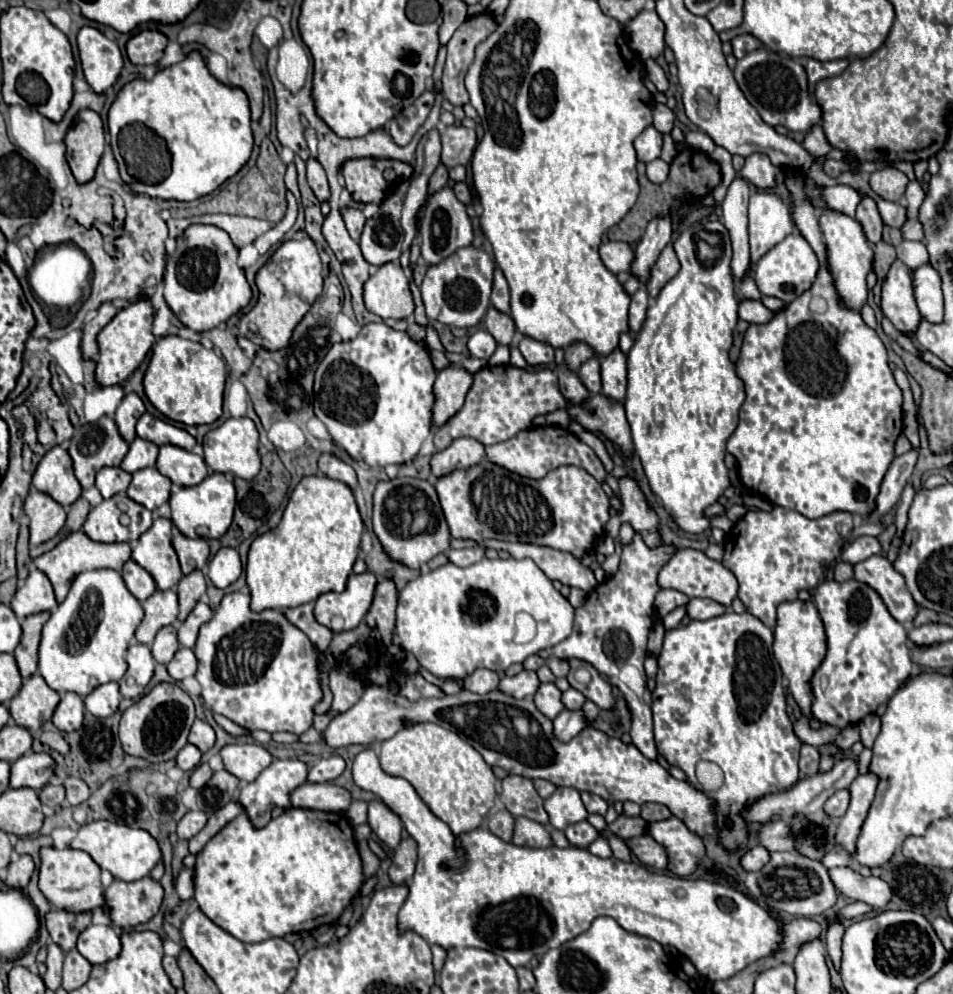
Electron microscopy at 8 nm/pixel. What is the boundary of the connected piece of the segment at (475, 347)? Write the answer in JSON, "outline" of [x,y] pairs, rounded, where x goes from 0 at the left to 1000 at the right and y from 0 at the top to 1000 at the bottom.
{"outline":[[[502,331],[493,337],[491,341],[491,351],[493,351],[493,357],[495,359],[502,359],[502,361],[514,361],[516,355],[520,353],[520,343],[518,339],[510,333],[510,331]]]}

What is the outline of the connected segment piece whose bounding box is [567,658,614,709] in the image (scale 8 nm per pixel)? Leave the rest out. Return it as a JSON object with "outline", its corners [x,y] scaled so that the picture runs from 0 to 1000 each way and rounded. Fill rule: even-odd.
{"outline":[[[601,662],[597,663],[596,666],[598,668],[598,675],[595,683],[598,691],[602,691],[609,697],[613,697],[613,701],[623,705],[630,713],[640,713],[644,709],[644,699],[642,699],[642,691],[638,689],[638,685],[634,685],[634,681],[630,681],[630,677],[621,669],[617,669],[617,667],[609,665],[609,663]],[[609,671],[617,673],[619,679],[621,679],[617,689],[611,689],[609,685],[604,685],[603,675]]]}

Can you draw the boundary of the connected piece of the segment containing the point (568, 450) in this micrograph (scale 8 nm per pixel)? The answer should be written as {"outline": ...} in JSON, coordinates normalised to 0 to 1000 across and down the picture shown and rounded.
{"outline":[[[569,428],[569,430],[552,432],[552,434],[546,434],[544,438],[539,438],[537,442],[533,442],[533,444],[510,450],[508,454],[510,454],[512,464],[516,464],[516,466],[520,466],[520,468],[546,478],[546,480],[569,482],[577,472],[583,472],[588,468],[604,468],[604,470],[611,470],[617,476],[621,476],[627,484],[636,482],[636,472],[630,466],[630,462],[625,460],[625,456],[592,430]]]}

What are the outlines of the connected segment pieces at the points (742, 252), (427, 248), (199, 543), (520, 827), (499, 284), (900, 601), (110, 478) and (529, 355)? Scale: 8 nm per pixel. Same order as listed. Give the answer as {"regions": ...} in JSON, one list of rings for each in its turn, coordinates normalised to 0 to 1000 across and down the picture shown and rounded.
{"regions":[[[[770,178],[770,182],[764,188],[762,200],[758,204],[760,212],[760,226],[766,234],[768,242],[768,275],[774,283],[779,301],[797,301],[797,293],[789,281],[789,277],[783,277],[787,269],[787,246],[785,246],[785,198],[787,188],[781,178]]],[[[466,188],[462,194],[455,194],[449,202],[443,226],[441,226],[441,248],[443,248],[443,259],[451,267],[460,267],[466,263],[466,259],[472,259],[478,251],[495,246],[497,234],[495,234],[495,222],[489,214],[487,204],[478,200],[472,188]]],[[[185,530],[180,532],[180,550],[189,562],[193,578],[201,576],[204,572],[214,572],[214,568],[218,566],[218,546],[214,542],[193,540]]],[[[541,822],[537,848],[548,852],[579,852],[581,850],[577,836],[571,830],[552,822]]],[[[523,269],[518,271],[518,281],[516,281],[516,307],[527,315],[533,315],[533,311],[535,311],[533,285],[531,285],[529,275]]],[[[915,558],[909,564],[896,568],[898,585],[913,589],[928,605],[930,613],[940,625],[957,625],[961,621],[963,609],[951,593],[949,580],[936,570],[936,566],[925,558]]],[[[109,470],[101,478],[101,490],[105,492],[109,502],[115,502],[118,498],[132,494],[139,484],[139,478],[126,470]]],[[[548,339],[546,355],[552,361],[552,365],[558,369],[581,365],[581,351],[575,345],[567,345],[567,343],[560,343],[554,339]]]]}

